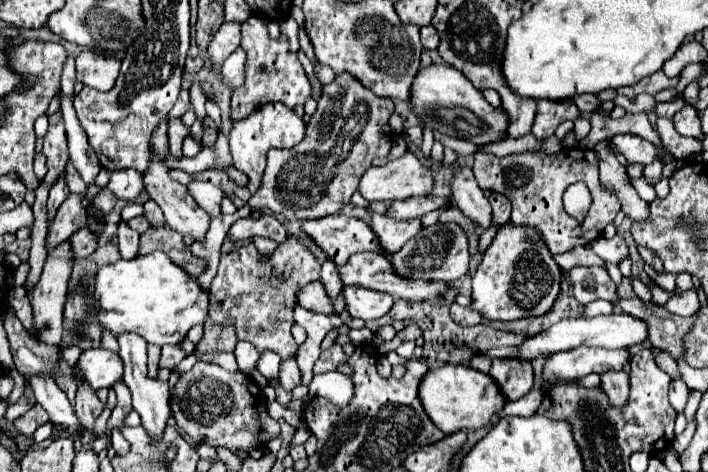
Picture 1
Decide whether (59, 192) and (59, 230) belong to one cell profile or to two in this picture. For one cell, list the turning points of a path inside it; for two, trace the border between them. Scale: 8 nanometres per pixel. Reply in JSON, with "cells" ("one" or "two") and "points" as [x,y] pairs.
{"cells":"two","points":[[50,221],[55,217],[55,214],[58,212],[58,209],[60,208],[60,205],[62,205],[62,203],[68,198],[68,195],[71,192]]}

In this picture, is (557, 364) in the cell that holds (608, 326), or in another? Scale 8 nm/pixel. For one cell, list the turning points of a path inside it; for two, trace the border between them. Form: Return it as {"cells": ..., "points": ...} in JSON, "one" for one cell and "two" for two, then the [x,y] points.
{"cells":"two","points":[[549,356],[567,351],[568,349],[575,349],[582,345],[598,346],[604,349],[621,349],[622,347],[633,349]]}

